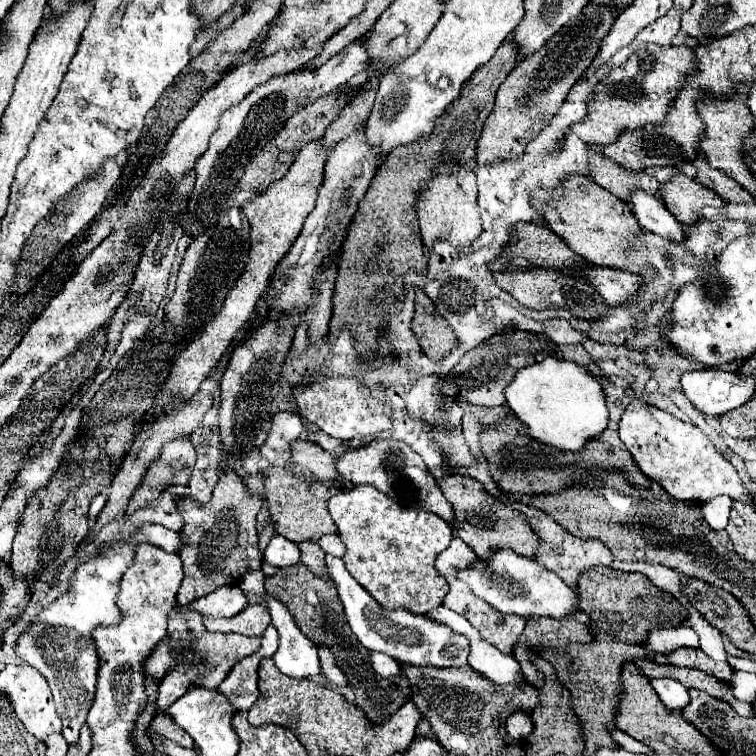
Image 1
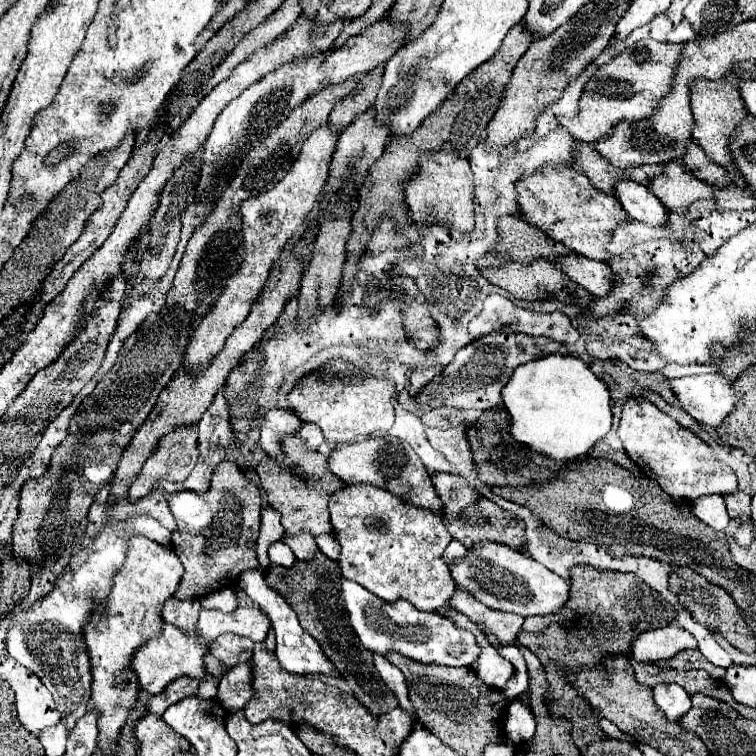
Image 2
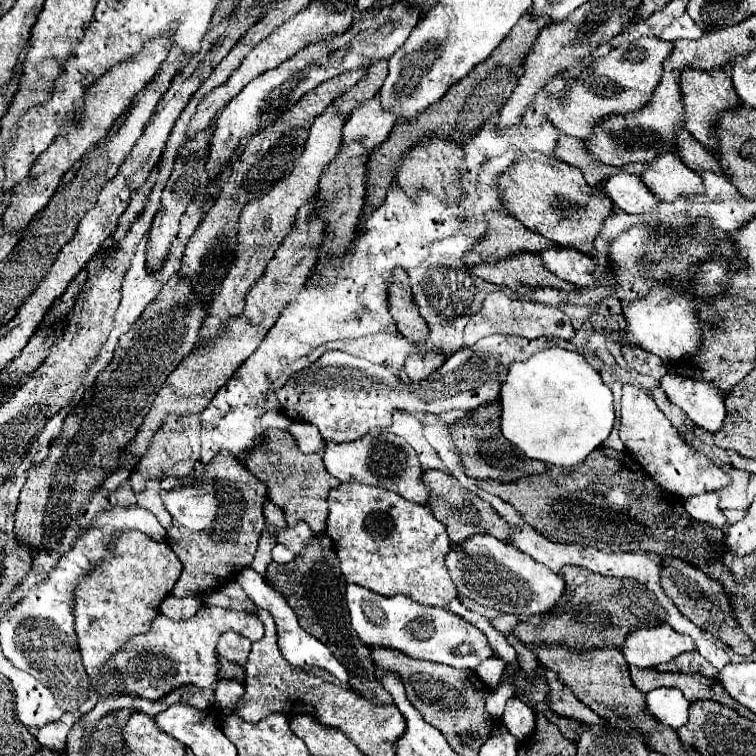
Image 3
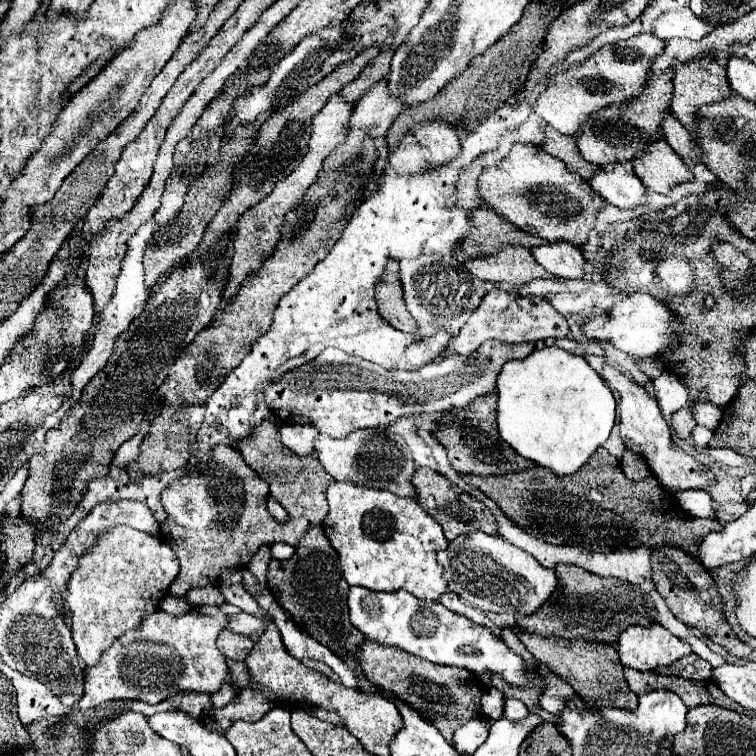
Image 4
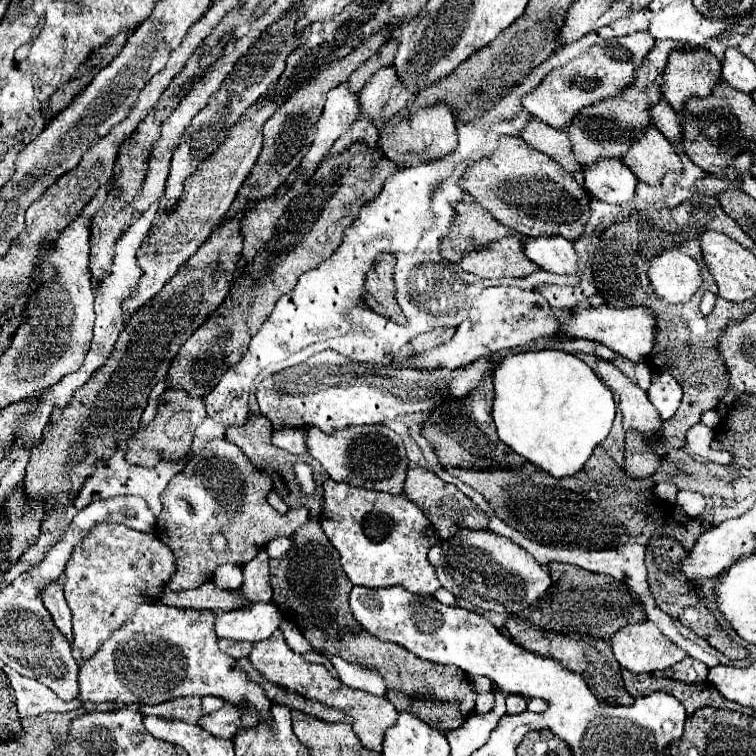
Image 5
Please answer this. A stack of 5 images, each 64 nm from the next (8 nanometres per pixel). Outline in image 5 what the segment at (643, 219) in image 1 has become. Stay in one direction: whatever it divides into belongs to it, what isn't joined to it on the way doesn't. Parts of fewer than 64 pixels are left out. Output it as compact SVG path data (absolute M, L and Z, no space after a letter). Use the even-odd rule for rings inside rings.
M600 158L584 168L590 196L608 204L628 204L636 190L636 176L616 158Z

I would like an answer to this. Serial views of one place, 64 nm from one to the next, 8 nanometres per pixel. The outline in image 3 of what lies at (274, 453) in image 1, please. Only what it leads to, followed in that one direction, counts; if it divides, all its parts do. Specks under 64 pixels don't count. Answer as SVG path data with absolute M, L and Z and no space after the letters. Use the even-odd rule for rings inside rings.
M268 410L262 416L262 432L266 432L268 428L278 428L278 430L286 430L292 422L286 416L280 416L280 410Z

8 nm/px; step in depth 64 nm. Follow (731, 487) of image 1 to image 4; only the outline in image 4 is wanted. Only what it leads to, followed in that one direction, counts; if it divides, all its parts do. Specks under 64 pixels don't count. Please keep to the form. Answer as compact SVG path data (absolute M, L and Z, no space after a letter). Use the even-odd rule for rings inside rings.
M604 364L602 370L602 378L606 380L606 384L610 388L616 388L620 392L620 436L624 440L624 444L636 444L636 448L640 448L640 452L644 452L644 458L648 460L648 466L652 468L652 474L656 476L656 480L674 490L674 492L682 492L682 490L698 490L706 484L714 482L714 474L708 472L706 468L702 468L690 454L680 452L674 444L672 444L672 436L668 436L668 422L662 418L662 412L656 404L656 400L646 392L644 386L638 386L636 382L632 382L630 378L626 378L622 372L618 372L616 368Z

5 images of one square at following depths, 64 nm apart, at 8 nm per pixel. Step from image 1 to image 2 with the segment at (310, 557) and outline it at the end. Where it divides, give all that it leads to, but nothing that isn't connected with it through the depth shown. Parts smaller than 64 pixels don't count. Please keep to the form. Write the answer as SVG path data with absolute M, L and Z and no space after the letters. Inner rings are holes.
M298 532L296 536L283 536L283 541L292 548L294 556L298 560L308 560L318 548L316 548L316 542L314 542L314 536L310 532Z

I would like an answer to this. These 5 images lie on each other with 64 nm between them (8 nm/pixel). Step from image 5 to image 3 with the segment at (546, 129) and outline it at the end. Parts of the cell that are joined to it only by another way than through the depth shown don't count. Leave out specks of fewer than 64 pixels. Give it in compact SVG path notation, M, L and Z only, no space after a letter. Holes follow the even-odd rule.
M566 134L558 136L558 146L556 146L554 154L556 154L556 158L564 160L566 164L578 168L584 174L586 182L594 188L596 188L596 180L600 180L600 176L612 176L612 172L620 170L620 168L606 166L606 164L596 164L596 160L592 160L592 156L588 156L584 142L576 140L574 136L566 136Z

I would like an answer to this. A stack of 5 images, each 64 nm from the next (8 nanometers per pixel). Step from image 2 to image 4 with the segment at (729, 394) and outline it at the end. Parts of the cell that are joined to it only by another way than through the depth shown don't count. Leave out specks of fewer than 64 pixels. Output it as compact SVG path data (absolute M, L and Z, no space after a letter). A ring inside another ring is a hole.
M670 372L658 376L656 380L652 380L652 384L654 384L654 398L664 416L674 414L684 404L688 404L688 390ZM692 404L694 412L696 412L696 422L700 426L706 426L710 430L716 430L720 420L722 420L722 410L708 406L708 404Z

